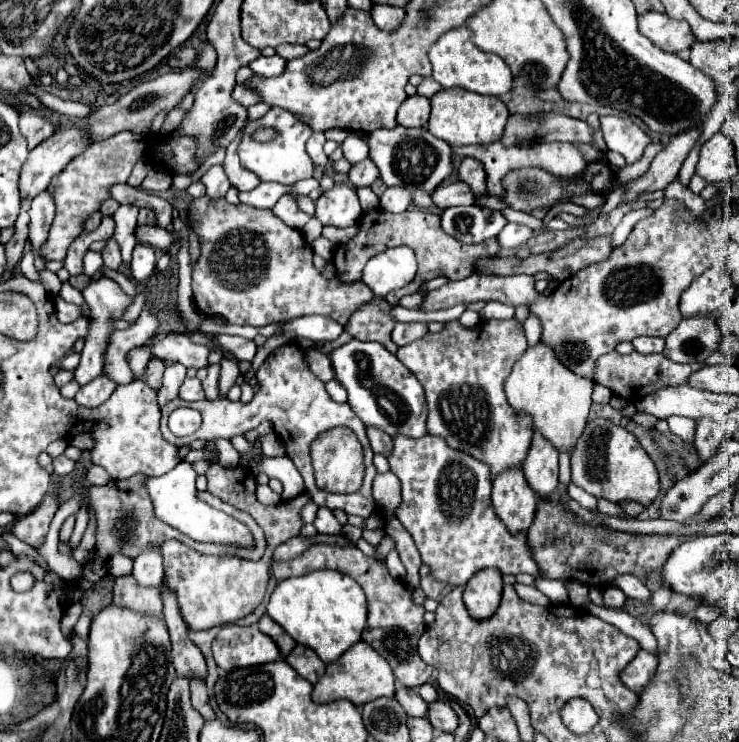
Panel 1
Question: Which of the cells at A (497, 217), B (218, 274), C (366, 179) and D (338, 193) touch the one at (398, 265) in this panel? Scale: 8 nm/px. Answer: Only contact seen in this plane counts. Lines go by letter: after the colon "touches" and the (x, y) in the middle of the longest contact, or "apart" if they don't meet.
A: apart
B: touches (368, 287)
C: apart
D: apart

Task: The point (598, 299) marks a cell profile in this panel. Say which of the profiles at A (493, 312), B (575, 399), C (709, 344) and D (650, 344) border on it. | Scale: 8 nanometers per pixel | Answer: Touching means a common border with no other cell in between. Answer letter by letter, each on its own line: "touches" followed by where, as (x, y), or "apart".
A: touches (502, 303)
B: touches (561, 361)
C: touches (674, 328)
D: touches (649, 336)

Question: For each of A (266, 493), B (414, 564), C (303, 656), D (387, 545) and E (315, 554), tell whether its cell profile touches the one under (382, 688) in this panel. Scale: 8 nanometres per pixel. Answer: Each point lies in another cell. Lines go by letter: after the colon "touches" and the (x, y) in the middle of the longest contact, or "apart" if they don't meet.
A: apart
B: apart
C: touches (321, 675)
D: apart
E: touches (382, 657)

